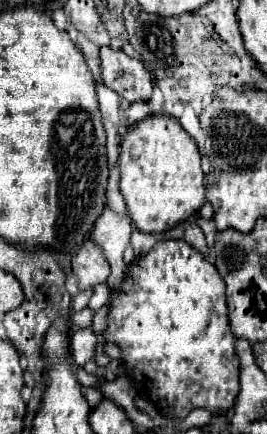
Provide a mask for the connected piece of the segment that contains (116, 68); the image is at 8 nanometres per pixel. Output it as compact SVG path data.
M101 47L103 85L119 93L127 101L147 101L153 91L153 79L141 59L129 57L125 51Z

